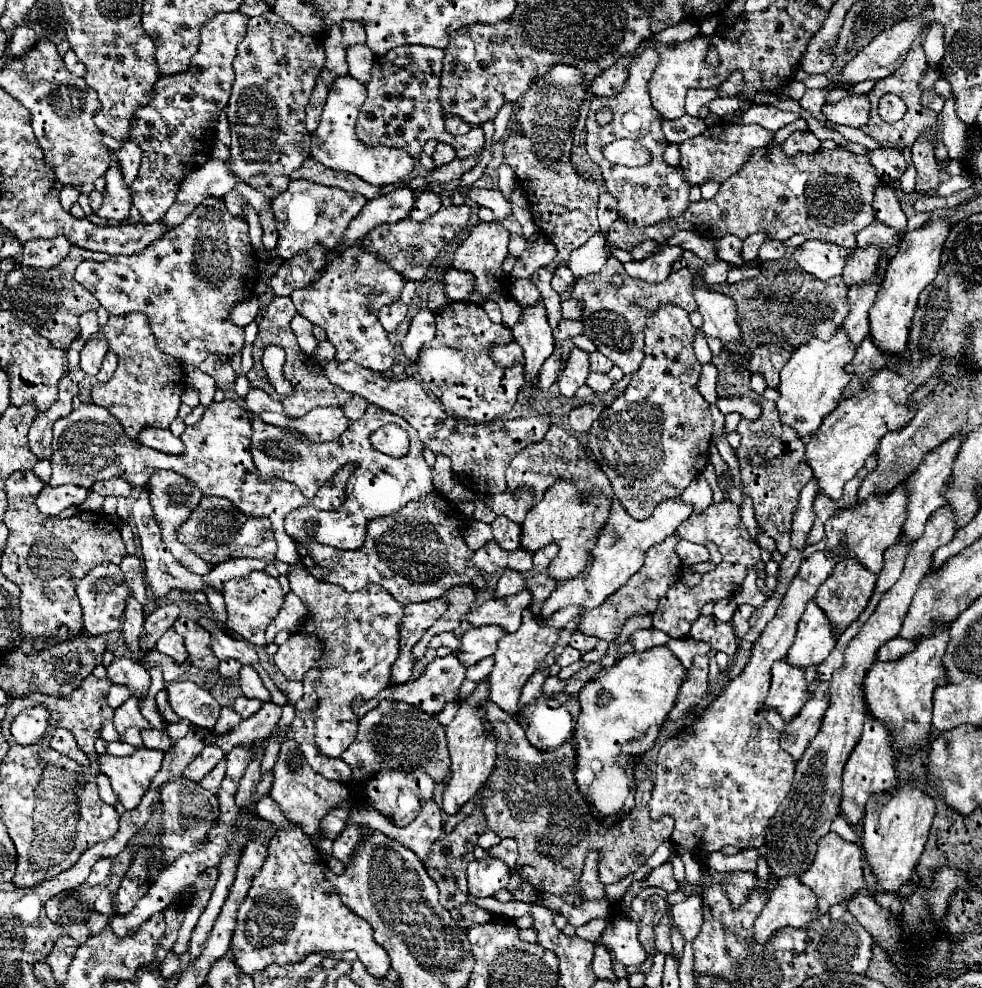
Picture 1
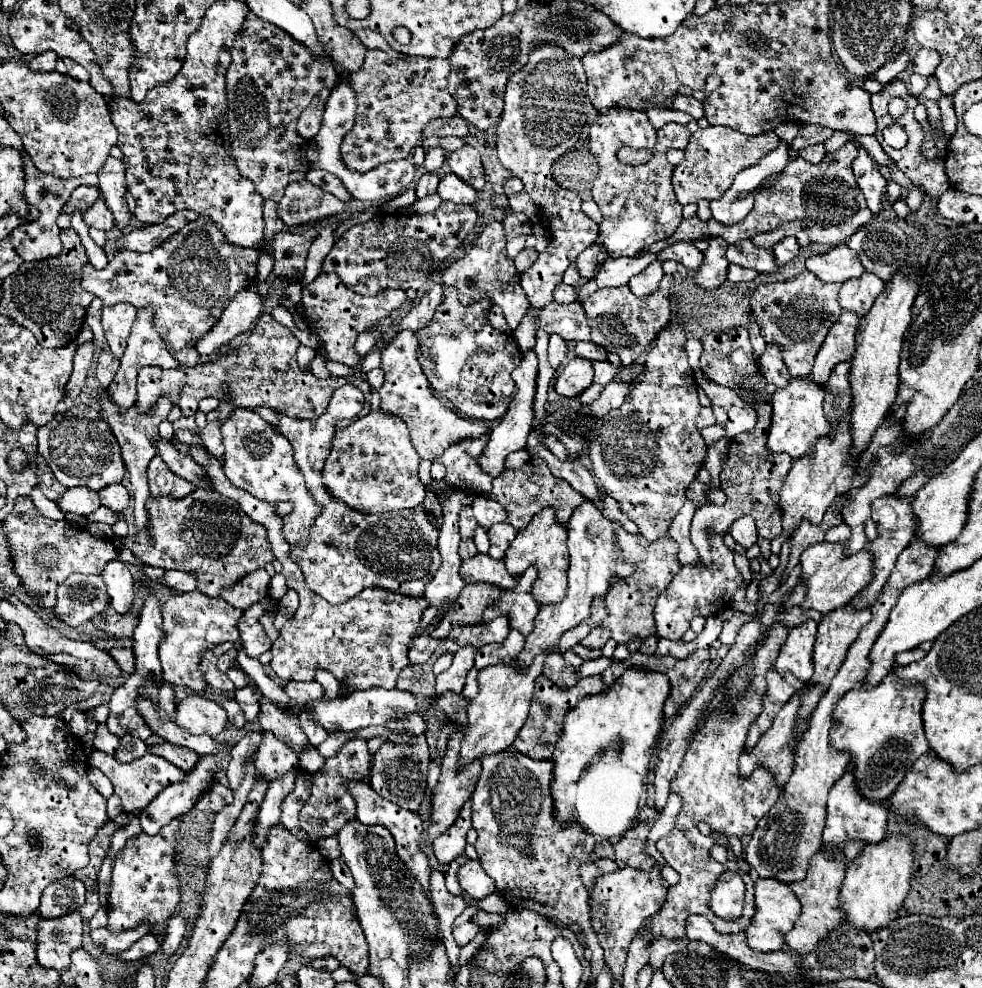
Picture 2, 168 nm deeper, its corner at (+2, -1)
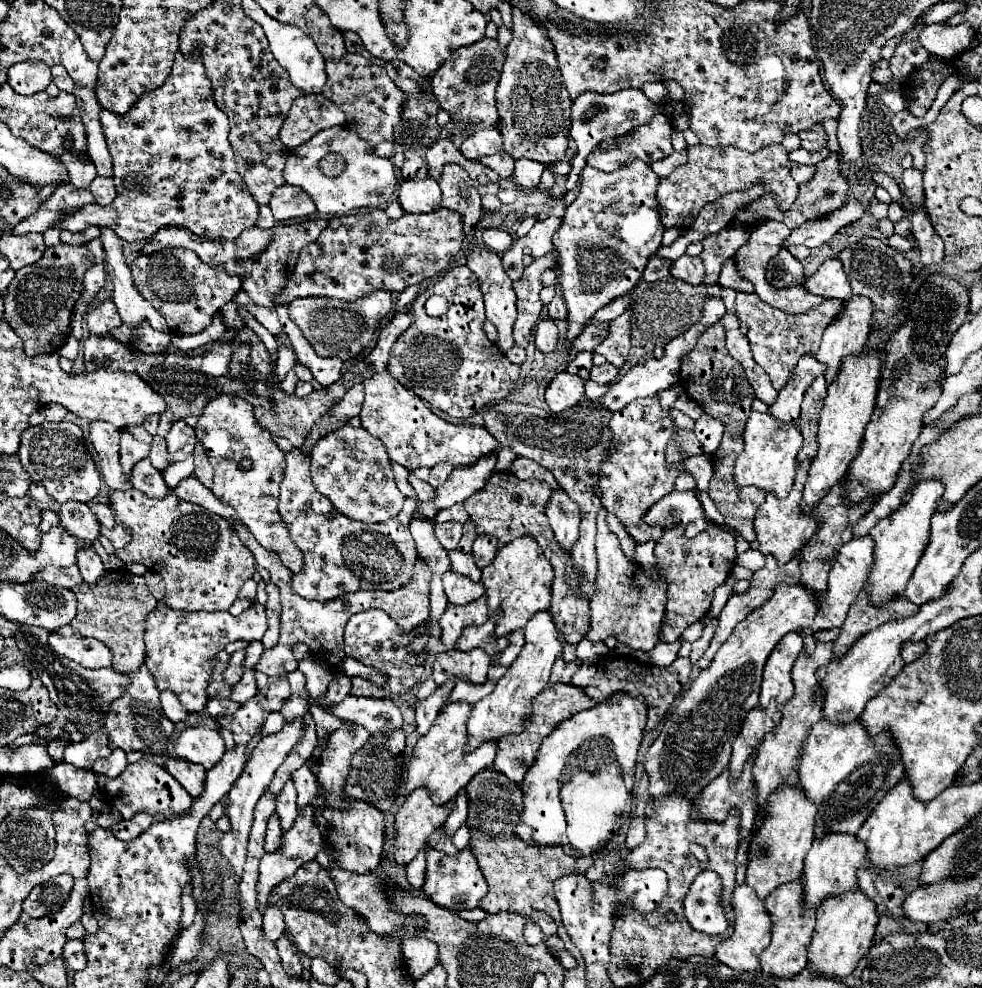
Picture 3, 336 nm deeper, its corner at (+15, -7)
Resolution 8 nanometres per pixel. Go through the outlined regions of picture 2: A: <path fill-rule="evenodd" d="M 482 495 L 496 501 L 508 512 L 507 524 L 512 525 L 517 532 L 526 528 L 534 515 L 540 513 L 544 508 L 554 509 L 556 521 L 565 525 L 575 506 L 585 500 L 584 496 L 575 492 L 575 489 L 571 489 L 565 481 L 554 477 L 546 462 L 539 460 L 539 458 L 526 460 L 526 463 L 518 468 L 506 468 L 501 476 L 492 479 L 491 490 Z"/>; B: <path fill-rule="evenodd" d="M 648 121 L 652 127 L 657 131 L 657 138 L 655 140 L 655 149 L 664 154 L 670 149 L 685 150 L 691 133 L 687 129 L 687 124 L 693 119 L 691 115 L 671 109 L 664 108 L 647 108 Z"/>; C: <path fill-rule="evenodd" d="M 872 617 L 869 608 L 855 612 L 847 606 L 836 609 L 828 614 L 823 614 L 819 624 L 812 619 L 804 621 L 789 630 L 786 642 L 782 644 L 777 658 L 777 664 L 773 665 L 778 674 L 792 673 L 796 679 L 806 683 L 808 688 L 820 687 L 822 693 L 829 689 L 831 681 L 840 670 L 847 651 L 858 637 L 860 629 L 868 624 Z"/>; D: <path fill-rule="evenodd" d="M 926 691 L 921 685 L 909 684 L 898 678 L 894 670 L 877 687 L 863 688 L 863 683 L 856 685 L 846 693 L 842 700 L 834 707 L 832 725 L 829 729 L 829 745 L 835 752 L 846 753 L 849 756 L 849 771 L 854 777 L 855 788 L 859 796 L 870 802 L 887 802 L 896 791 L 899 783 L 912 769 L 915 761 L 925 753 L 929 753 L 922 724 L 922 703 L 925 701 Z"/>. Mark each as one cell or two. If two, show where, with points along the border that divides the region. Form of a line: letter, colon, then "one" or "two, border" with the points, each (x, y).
A: one
B: two, border (686, 125), (671, 121), (666, 122), (656, 130)
C: two, border (817, 624), (815, 641), (810, 657), (813, 673), (806, 681), (807, 683)
D: one

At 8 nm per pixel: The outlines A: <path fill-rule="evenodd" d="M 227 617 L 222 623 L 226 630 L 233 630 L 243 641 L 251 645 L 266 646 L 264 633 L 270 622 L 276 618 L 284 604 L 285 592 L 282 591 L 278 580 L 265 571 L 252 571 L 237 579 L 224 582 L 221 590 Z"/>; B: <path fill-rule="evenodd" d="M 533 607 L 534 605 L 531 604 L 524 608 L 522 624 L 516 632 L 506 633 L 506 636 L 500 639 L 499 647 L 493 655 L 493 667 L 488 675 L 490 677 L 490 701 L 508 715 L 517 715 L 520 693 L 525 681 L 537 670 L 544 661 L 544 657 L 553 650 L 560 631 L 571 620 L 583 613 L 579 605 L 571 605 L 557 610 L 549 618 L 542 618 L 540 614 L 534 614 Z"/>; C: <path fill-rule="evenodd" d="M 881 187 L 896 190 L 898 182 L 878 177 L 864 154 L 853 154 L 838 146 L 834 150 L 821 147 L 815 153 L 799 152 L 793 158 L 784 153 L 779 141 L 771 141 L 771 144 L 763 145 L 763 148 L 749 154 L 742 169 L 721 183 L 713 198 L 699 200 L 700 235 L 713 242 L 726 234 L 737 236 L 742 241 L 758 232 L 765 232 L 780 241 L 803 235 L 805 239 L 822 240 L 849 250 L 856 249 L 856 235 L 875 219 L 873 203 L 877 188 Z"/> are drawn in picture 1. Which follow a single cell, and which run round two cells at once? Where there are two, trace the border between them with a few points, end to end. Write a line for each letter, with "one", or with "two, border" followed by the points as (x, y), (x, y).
A: one
B: one
C: one

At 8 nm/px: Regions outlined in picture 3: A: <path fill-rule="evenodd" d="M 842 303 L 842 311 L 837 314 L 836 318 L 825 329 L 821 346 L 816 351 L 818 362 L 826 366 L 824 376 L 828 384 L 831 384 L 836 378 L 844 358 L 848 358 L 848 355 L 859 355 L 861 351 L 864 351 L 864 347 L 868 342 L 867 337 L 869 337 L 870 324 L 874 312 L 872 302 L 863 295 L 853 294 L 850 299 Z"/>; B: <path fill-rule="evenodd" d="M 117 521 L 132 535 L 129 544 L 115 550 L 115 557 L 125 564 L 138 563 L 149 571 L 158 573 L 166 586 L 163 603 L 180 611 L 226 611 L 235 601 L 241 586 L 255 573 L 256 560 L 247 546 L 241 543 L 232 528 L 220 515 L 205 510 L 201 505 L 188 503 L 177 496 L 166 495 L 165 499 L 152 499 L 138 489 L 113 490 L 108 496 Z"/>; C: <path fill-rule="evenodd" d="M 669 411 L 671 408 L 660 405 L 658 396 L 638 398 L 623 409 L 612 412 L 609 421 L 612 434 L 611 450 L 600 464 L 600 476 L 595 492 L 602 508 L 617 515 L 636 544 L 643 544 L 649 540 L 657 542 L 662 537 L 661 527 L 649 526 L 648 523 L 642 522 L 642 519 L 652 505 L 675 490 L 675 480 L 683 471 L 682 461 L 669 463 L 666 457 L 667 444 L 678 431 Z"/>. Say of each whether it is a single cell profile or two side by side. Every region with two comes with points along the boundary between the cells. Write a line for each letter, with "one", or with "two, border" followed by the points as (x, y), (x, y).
A: one
B: one
C: one

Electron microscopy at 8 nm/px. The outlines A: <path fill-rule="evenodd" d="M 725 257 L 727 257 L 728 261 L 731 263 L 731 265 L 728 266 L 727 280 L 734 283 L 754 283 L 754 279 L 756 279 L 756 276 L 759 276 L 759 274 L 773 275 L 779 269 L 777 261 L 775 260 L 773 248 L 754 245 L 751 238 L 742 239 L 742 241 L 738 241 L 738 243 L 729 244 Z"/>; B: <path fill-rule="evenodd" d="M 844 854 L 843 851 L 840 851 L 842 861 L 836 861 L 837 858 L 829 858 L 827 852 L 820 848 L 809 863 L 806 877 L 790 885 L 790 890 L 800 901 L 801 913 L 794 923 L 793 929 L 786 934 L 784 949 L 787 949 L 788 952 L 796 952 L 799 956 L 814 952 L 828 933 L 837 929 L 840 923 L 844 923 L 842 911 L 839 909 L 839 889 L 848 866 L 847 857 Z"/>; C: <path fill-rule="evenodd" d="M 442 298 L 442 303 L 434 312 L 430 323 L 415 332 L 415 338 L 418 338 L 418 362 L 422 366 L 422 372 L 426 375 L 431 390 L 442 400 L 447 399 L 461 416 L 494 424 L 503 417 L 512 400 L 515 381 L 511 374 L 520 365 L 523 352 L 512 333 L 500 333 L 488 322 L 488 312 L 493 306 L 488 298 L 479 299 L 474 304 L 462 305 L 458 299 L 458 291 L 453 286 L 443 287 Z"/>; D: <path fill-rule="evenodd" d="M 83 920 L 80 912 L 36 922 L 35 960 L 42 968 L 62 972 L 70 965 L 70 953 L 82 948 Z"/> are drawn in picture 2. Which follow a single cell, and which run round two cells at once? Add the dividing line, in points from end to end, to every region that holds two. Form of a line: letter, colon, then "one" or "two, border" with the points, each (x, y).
A: two, border (731, 264), (734, 263), (752, 268), (758, 274)
B: one
C: one
D: one

